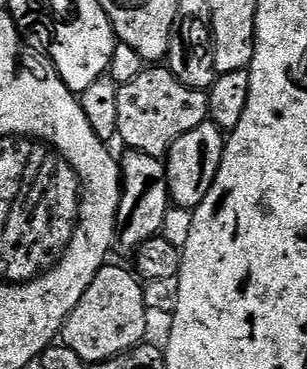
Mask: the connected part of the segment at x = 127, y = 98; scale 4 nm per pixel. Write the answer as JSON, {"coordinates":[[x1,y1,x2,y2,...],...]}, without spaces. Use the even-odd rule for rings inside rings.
{"coordinates":[[151,65,128,84,120,86,117,93,117,123,118,138,123,138,124,148,140,151,154,159,163,159,167,148,177,137,189,133,189,129,197,129,197,125,208,122,209,103,207,107,207,91,187,87,182,79,175,76,174,71,163,65]]}

